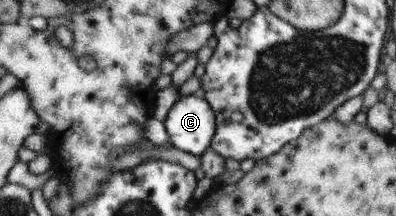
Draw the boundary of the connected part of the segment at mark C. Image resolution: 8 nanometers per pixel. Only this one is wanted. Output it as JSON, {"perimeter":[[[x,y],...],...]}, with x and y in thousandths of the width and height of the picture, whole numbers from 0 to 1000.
{"perimeter":[[[510,440],[452,444],[412,565],[434,676],[508,731],[548,616],[540,495]]]}

